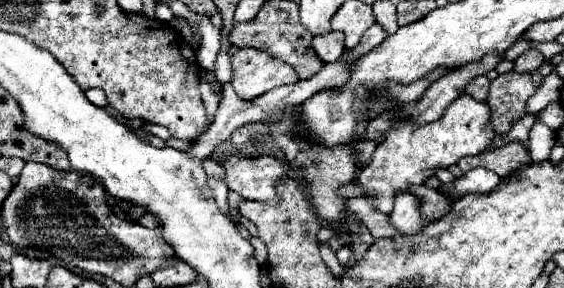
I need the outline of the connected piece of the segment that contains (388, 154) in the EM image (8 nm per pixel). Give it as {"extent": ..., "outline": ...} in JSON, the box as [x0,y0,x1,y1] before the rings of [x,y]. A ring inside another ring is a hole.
{"extent":[358,94,496,214],"outline":[[[468,94],[458,96],[436,122],[418,126],[416,122],[398,122],[390,134],[378,144],[372,154],[370,164],[360,172],[358,184],[366,188],[368,196],[376,198],[376,208],[384,214],[392,210],[394,192],[406,190],[410,184],[422,184],[432,176],[436,168],[448,168],[464,156],[474,156],[490,148],[492,138],[496,136],[490,126],[490,106],[488,102],[478,102]]]}

